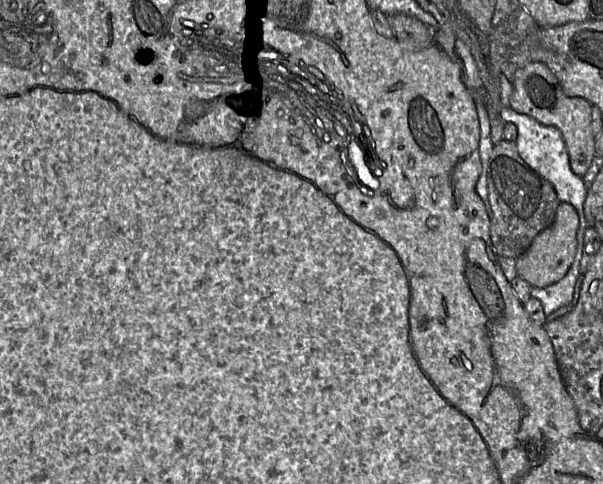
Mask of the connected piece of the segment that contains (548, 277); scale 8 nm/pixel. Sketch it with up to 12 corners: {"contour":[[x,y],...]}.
{"contour":[[561,202],[553,223],[516,259],[517,275],[544,288],[568,272],[579,216]]}

